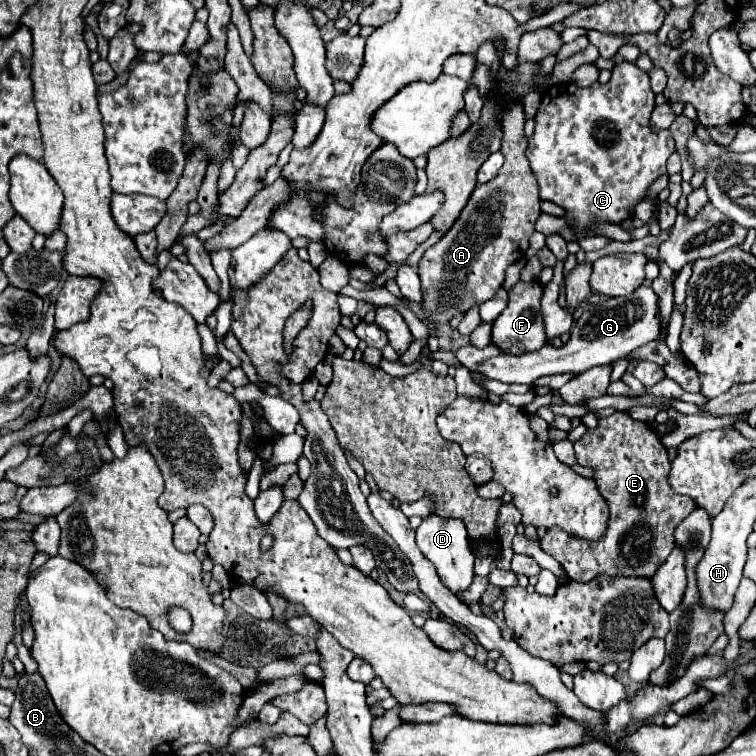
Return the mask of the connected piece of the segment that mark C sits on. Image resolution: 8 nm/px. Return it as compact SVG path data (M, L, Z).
M617 63L611 71L611 79L603 85L603 83L593 83L591 87L577 87L575 83L561 83L561 85L553 85L549 87L545 93L543 93L543 99L541 99L541 107L535 115L535 133L533 137L529 139L529 147L527 147L527 159L531 163L531 169L533 169L533 175L539 183L539 195L541 199L547 199L547 201L553 201L561 207L565 207L565 217L571 221L573 229L575 229L575 235L577 237L585 237L589 227L595 223L595 221L611 221L611 223L621 223L625 219L629 219L633 215L633 209L635 205L645 197L645 191L647 187L651 185L653 179L657 179L659 175L665 173L665 165L667 165L667 159L669 155L675 151L675 143L673 143L673 137L671 133L665 129L665 131L659 131L659 133L653 133L651 127L649 127L649 117L651 117L651 111L655 107L655 93L651 91L651 85L649 85L649 75L643 73L635 63Z

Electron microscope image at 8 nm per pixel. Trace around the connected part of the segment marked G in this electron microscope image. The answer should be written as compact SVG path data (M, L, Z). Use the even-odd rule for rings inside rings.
M641 285L631 297L611 297L591 309L583 311L583 315L575 321L571 339L561 345L545 345L539 351L529 351L523 355L497 355L485 361L477 371L483 375L503 381L503 383L533 383L543 375L555 373L573 373L579 375L591 367L615 363L621 357L631 355L637 347L657 339L659 335L659 315L657 315L657 295L651 287Z

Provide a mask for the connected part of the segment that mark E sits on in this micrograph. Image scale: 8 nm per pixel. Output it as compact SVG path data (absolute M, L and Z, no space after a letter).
M615 411L611 417L599 419L599 425L595 429L587 429L587 433L575 441L575 455L577 463L585 467L595 469L595 481L599 485L601 495L607 499L611 517L609 517L609 529L603 539L589 543L585 539L577 539L567 535L565 531L553 527L547 529L547 535L541 537L541 549L555 557L567 571L567 575L573 581L587 583L595 579L597 575L625 575L625 577L653 577L655 571L665 563L671 549L675 547L675 527L697 507L691 497L677 495L671 491L667 483L669 473L669 457L667 449L663 447L657 433L649 427L649 423L633 419L629 411Z

